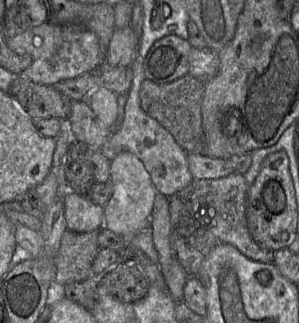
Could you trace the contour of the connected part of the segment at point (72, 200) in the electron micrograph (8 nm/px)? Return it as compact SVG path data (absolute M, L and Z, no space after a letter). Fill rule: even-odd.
M68 190L63 193L62 200L68 230L86 233L103 227L103 207L87 196Z

